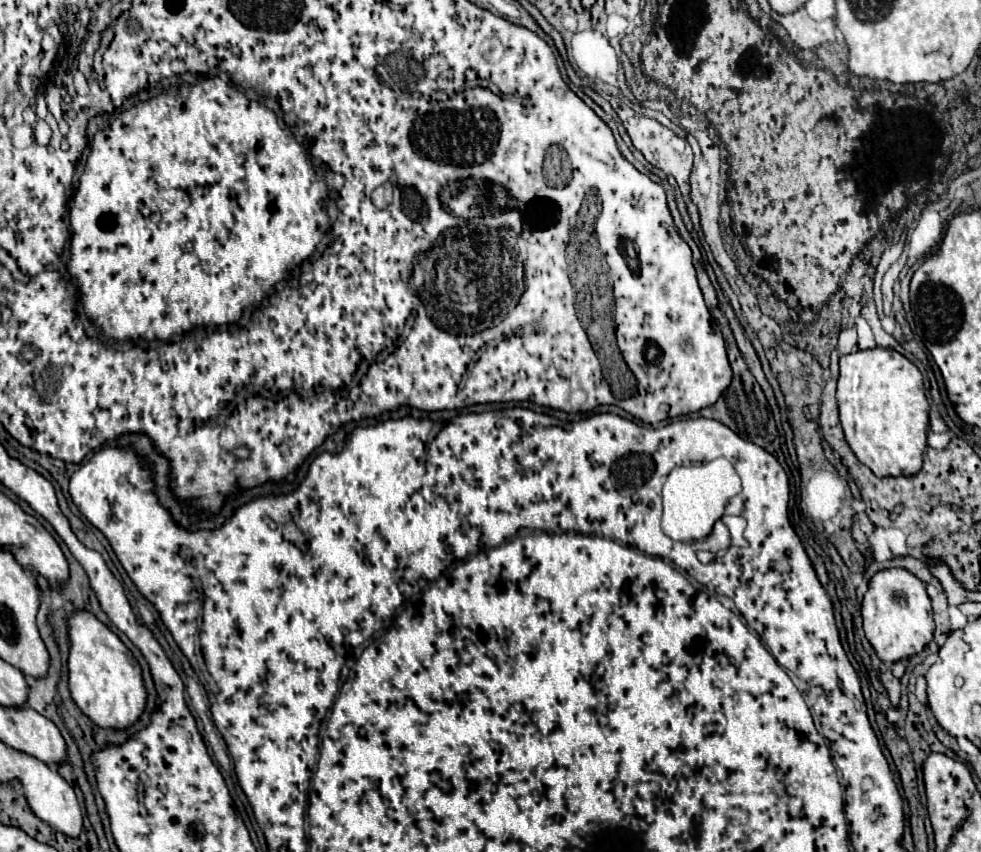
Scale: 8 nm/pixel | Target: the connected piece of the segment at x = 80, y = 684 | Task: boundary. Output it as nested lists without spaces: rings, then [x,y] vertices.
[[[75,610],[67,620],[69,638],[69,690],[75,704],[101,728],[127,728],[145,706],[145,686],[141,666],[131,650],[97,616],[87,610]]]

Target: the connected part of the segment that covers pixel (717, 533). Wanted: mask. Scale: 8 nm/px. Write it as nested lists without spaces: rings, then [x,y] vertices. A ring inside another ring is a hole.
[[[718,520],[712,530],[711,535],[704,539],[704,550],[710,552],[718,552],[720,550],[727,550],[728,546],[728,531],[726,526]]]

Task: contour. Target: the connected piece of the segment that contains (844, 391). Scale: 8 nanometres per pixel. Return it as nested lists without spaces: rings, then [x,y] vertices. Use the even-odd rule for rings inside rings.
[[[891,348],[859,350],[839,358],[839,418],[853,454],[877,478],[911,476],[921,470],[927,448],[929,404],[919,368]]]

